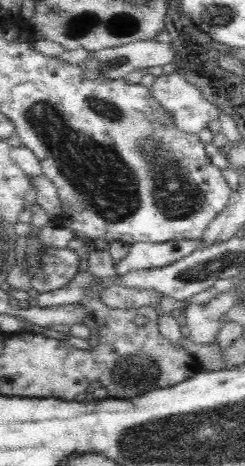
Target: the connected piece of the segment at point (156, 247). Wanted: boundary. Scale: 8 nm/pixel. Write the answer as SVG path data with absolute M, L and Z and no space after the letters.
M200 239L196 240L167 240L161 243L134 243L120 262L115 264L115 272L123 276L131 270L147 268L162 268L172 264L182 257L192 254L200 246Z

